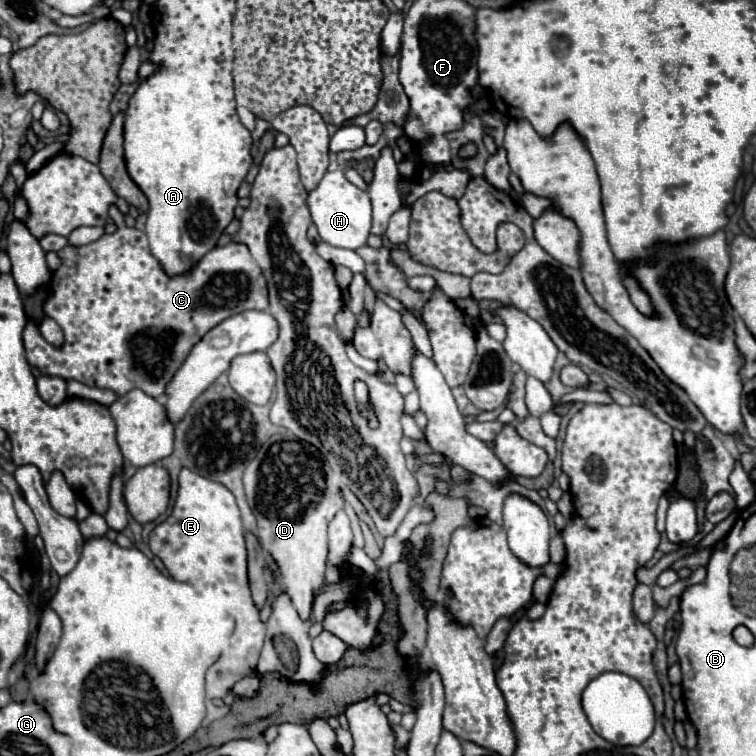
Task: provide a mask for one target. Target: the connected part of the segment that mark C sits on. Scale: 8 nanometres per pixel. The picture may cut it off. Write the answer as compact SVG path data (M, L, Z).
M111 205L108 211L110 218L115 218L117 223L117 231L113 235L103 235L101 239L89 243L89 245L81 245L81 247L75 247L75 245L67 245L63 247L61 251L57 251L57 255L61 257L61 267L53 272L51 277L51 295L47 297L47 301L43 303L43 311L45 315L49 315L51 319L55 319L59 323L59 327L63 329L65 333L65 343L61 349L57 347L51 347L51 345L45 345L45 349L31 349L31 343L25 343L25 353L27 353L27 361L29 365L35 367L35 361L37 361L37 369L43 373L43 375L55 375L55 377L61 377L61 379L77 379L89 387L99 387L99 389L111 389L117 393L117 397L125 395L127 391L131 389L141 389L143 393L147 393L149 397L161 397L163 391L165 391L165 385L171 381L171 375L179 369L179 363L183 363L187 351L191 351L191 347L215 325L219 325L221 321L225 321L227 317L231 315L237 315L241 311L249 311L249 309L257 309L257 311L267 311L269 307L269 297L267 297L267 283L265 283L265 277L257 265L257 261L251 257L249 249L241 243L229 243L229 245L223 245L223 247L215 247L211 249L207 255L203 255L189 271L181 273L181 275L175 275L175 277L169 277L165 271L163 271L163 265L149 253L149 243L147 243L147 235L143 231L137 231L137 229L131 229L131 227L125 227L125 215L121 213L115 205Z

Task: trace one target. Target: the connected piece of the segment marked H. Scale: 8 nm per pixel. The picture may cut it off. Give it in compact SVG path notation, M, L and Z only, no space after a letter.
M341 169L327 171L319 185L309 191L307 195L307 207L311 213L311 221L319 231L319 237L333 245L343 249L357 249L367 243L369 229L371 229L371 201L367 191L361 191L353 183L347 181L345 173Z

